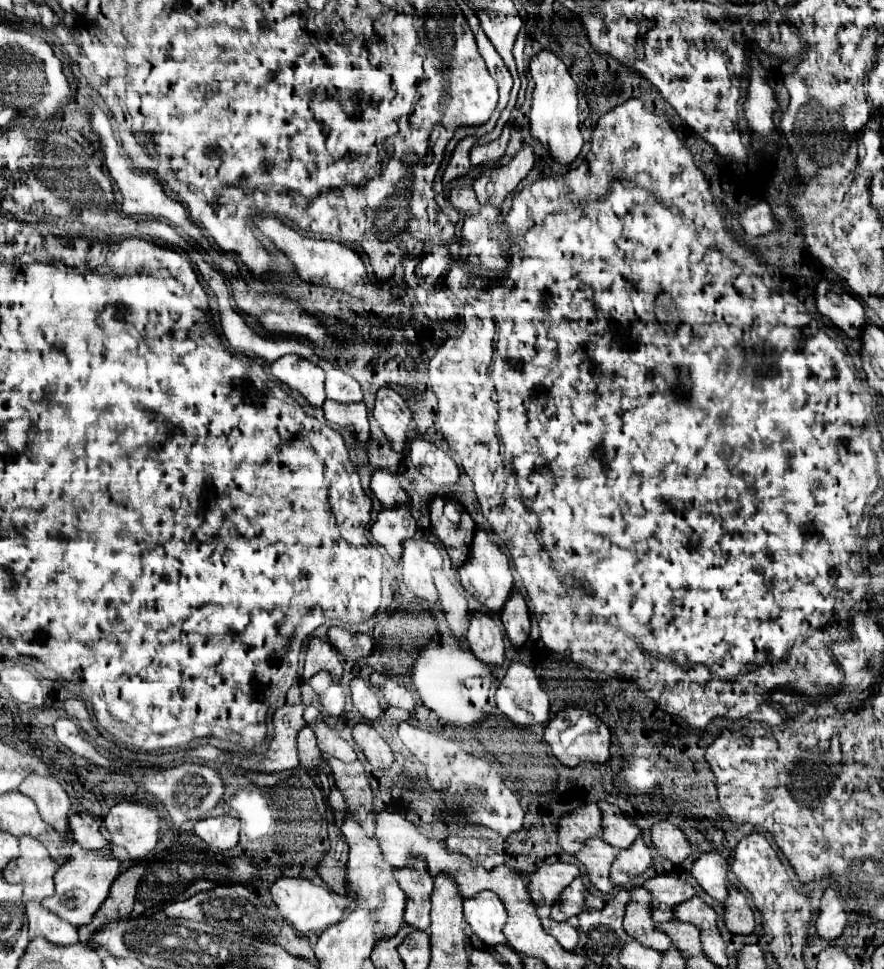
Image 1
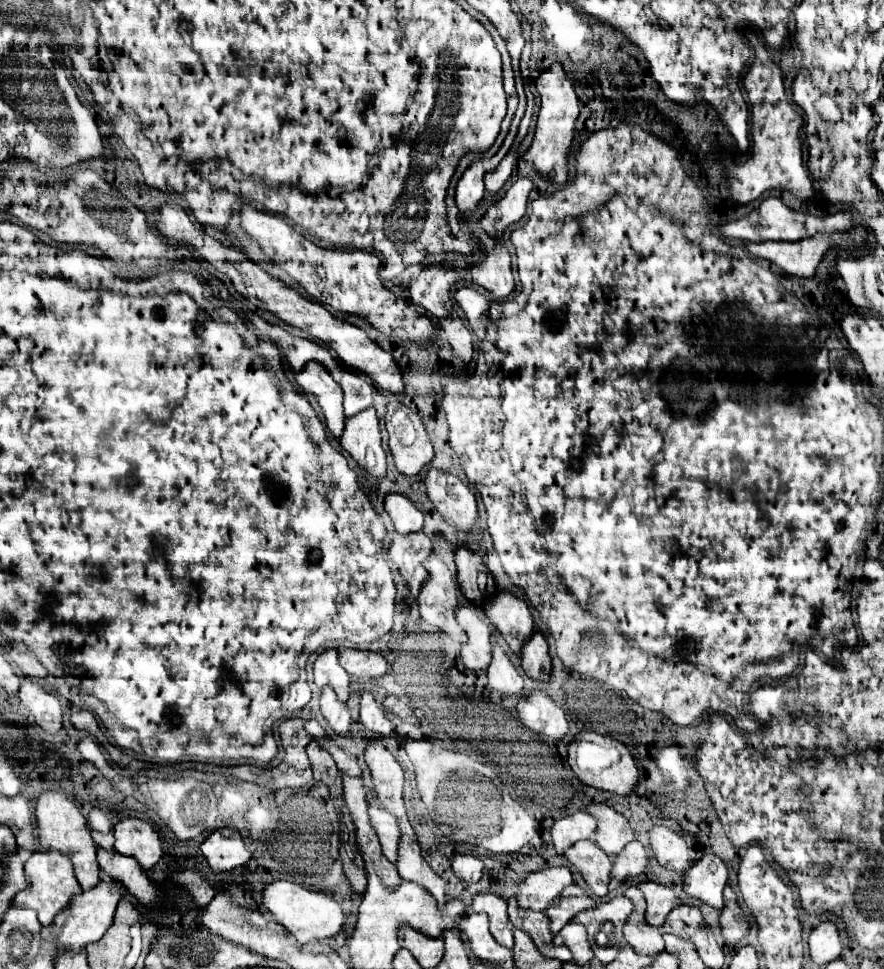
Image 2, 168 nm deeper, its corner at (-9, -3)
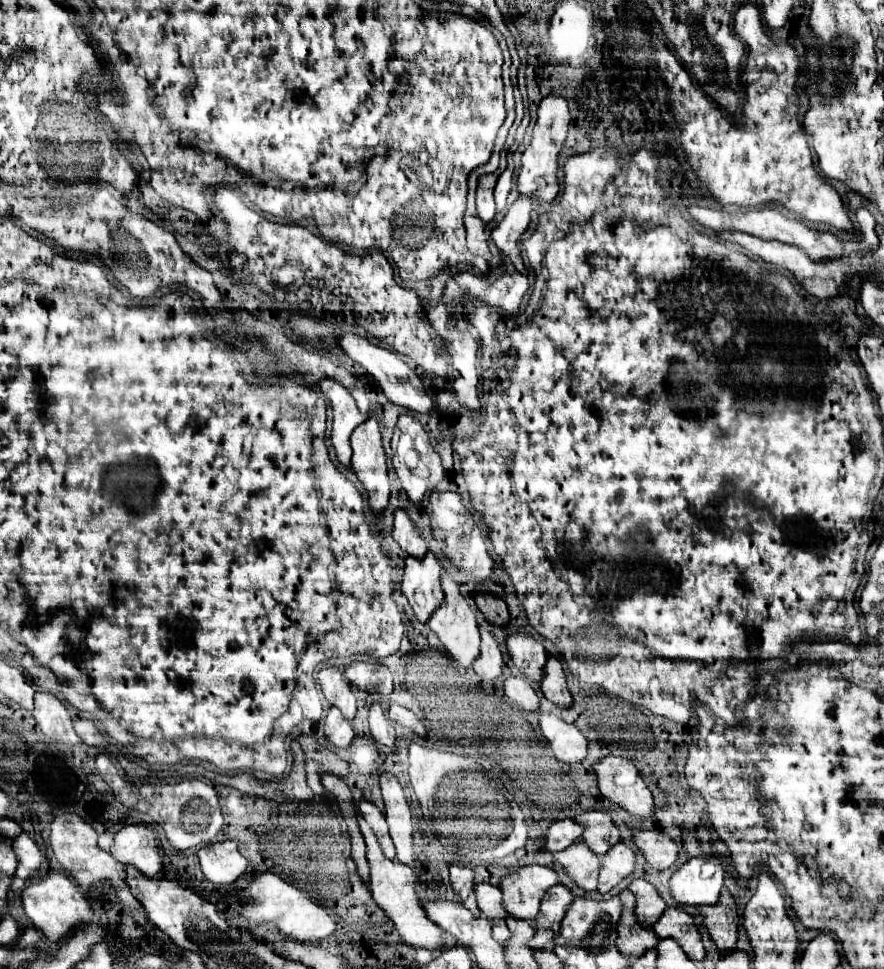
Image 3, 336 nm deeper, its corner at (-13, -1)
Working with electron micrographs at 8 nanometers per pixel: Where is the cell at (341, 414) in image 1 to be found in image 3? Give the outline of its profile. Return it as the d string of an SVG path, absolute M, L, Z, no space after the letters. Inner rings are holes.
M370 416L352 432L350 444L352 444L352 470L356 472L362 486L368 490L372 510L382 512L388 504L390 482L376 416Z

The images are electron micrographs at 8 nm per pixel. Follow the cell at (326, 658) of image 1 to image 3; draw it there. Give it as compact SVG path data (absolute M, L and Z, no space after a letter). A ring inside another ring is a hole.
M336 666L322 668L318 672L318 680L320 680L320 688L322 688L322 694L326 696L326 700L332 706L340 708L340 712L346 718L354 718L356 716L356 698L352 694L350 682L342 676L342 670Z

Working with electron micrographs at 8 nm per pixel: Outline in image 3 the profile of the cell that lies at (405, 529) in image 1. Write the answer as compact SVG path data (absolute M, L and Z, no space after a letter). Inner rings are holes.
M428 552L424 558L406 558L404 578L402 578L402 594L408 598L416 616L426 622L430 614L440 606L444 594L440 588L442 564L436 554Z

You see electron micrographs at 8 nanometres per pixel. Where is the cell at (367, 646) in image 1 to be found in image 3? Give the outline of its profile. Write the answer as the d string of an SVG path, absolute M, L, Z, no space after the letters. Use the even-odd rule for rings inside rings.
M352 662L344 668L344 676L350 684L366 692L390 694L394 688L390 670L378 662Z

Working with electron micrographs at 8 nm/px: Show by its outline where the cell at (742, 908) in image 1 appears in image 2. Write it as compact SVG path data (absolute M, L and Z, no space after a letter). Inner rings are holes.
M730 886L724 888L724 900L726 900L726 904L720 912L720 928L722 928L722 936L724 936L726 944L732 946L744 938L744 934L748 932L748 922L742 914L742 908L738 906L736 894L732 892Z

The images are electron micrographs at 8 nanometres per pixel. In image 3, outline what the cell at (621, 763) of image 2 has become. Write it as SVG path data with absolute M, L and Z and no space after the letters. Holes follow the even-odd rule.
M604 756L592 766L602 796L628 810L636 820L654 814L654 802L636 764L620 756Z

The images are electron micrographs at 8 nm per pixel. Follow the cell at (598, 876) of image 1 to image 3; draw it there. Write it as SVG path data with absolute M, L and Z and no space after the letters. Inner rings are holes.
M582 840L574 842L566 850L554 854L554 858L568 870L572 880L582 890L588 890L588 892L596 890L602 862Z

